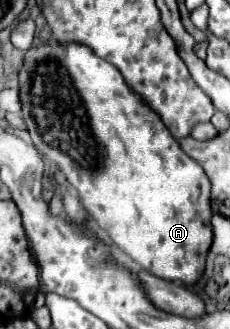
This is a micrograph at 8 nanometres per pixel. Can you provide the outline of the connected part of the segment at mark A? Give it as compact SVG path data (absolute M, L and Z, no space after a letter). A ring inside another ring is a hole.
M40 45L28 51L18 75L22 117L32 141L44 157L58 165L78 197L82 195L80 203L90 219L144 271L172 283L194 285L206 269L214 237L210 223L214 213L210 207L210 181L204 169L180 149L160 117L148 113L128 93L116 67L100 57L92 57L84 45Z

